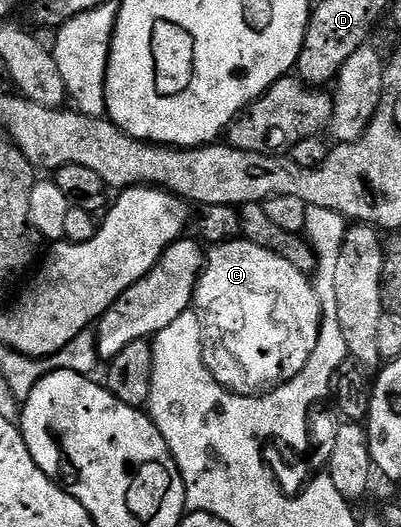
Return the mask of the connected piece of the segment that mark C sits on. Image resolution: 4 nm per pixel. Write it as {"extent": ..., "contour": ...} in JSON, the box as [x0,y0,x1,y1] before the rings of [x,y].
{"extent":[194,239,323,396],"contour":[[[245,239],[230,240],[224,244],[214,245],[206,253],[203,271],[199,274],[199,280],[195,284],[194,311],[199,313],[201,322],[201,342],[203,343],[203,361],[208,370],[213,374],[215,381],[223,388],[237,393],[239,396],[253,396],[264,390],[274,389],[280,384],[287,383],[309,362],[313,350],[317,350],[319,332],[323,328],[323,306],[319,302],[319,295],[315,293],[314,283],[309,279],[308,273],[297,270],[293,262],[273,254],[273,250],[265,250],[253,242]]]}

